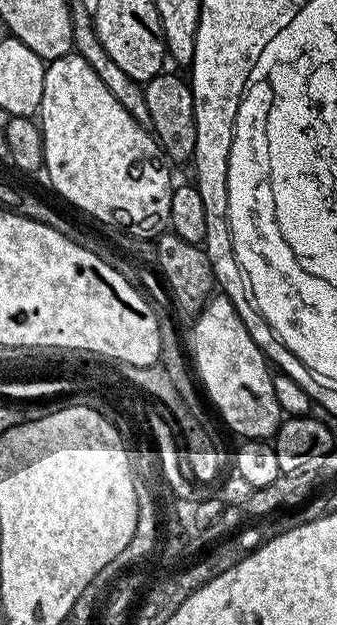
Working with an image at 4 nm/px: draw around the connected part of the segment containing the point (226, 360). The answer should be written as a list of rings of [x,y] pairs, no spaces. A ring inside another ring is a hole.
[[[214,294],[192,323],[191,363],[207,399],[209,394],[208,402],[217,406],[222,421],[235,434],[243,435],[241,437],[246,440],[272,440],[281,426],[283,416],[279,401],[275,401],[271,367],[259,345],[251,341],[247,325],[239,321],[235,305],[231,305],[225,295]]]

